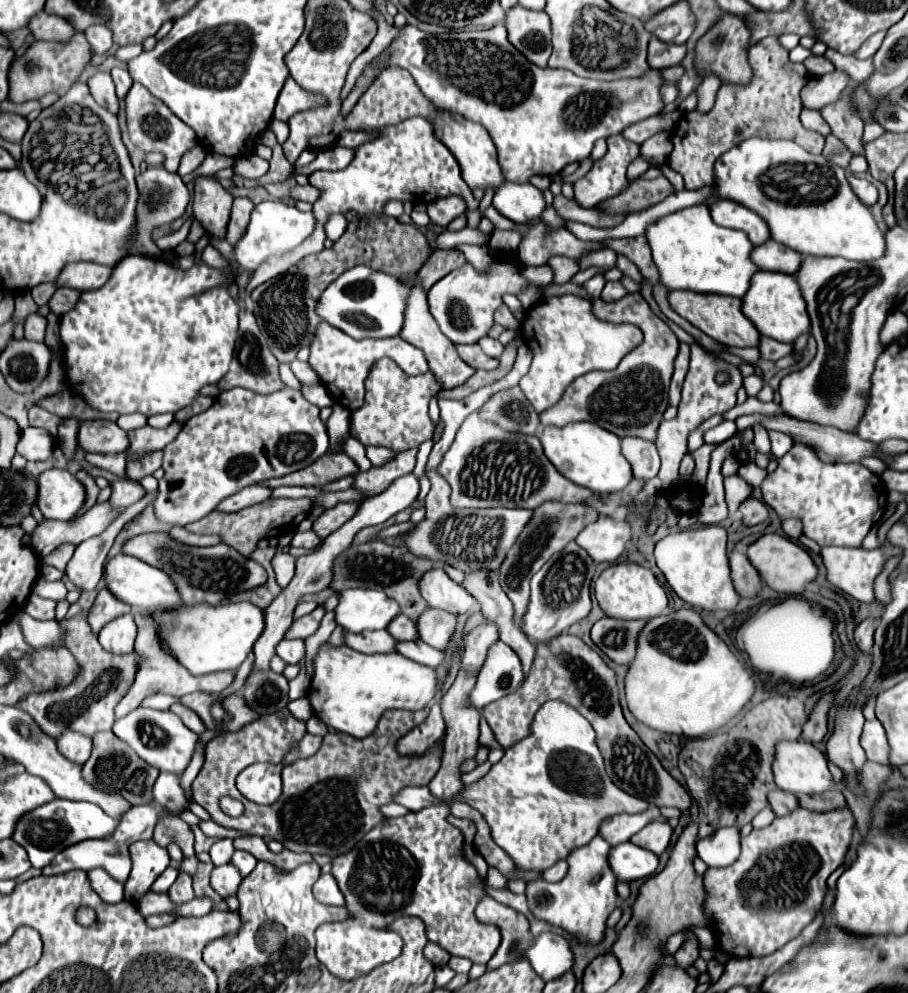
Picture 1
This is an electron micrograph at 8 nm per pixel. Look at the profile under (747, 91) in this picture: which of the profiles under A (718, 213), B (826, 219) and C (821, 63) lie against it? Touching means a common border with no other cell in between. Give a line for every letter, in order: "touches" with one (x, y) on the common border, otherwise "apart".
A: apart
B: touches (746, 139)
C: touches (806, 69)

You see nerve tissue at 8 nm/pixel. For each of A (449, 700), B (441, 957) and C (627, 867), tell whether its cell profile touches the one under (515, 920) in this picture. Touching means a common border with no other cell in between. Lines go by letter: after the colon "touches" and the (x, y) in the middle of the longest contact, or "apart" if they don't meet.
A: touches (490, 924)
B: apart
C: apart

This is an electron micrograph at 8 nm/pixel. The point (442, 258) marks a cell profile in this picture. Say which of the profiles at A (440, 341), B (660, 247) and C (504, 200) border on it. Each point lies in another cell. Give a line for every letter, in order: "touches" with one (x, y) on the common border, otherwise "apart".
A: touches (421, 284)
B: apart
C: apart

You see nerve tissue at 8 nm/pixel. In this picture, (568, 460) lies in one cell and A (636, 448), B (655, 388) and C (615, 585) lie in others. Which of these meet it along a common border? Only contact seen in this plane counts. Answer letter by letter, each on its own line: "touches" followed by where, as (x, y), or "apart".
A: touches (626, 458)
B: touches (587, 421)
C: apart

